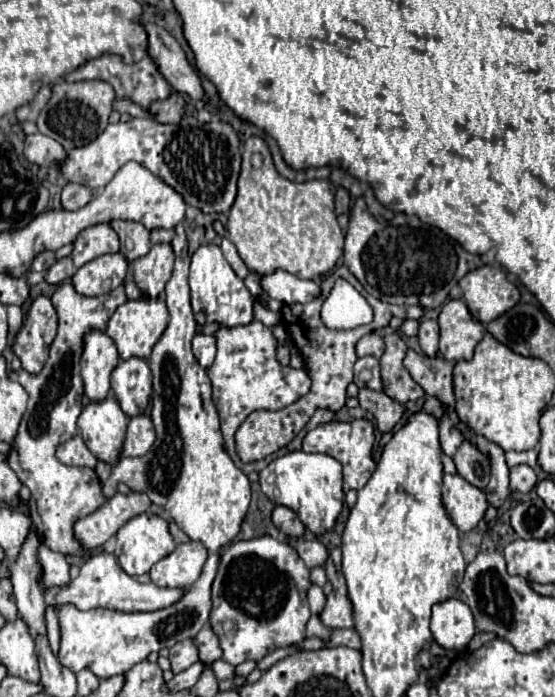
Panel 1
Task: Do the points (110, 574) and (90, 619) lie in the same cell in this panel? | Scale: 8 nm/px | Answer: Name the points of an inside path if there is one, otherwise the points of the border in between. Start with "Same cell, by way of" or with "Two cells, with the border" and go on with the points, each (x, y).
Two cells, with the border (56, 607), (61, 604), (71, 603), (79, 608), (79, 610), (84, 611), (98, 608), (117, 610), (118, 613), (154, 612)

